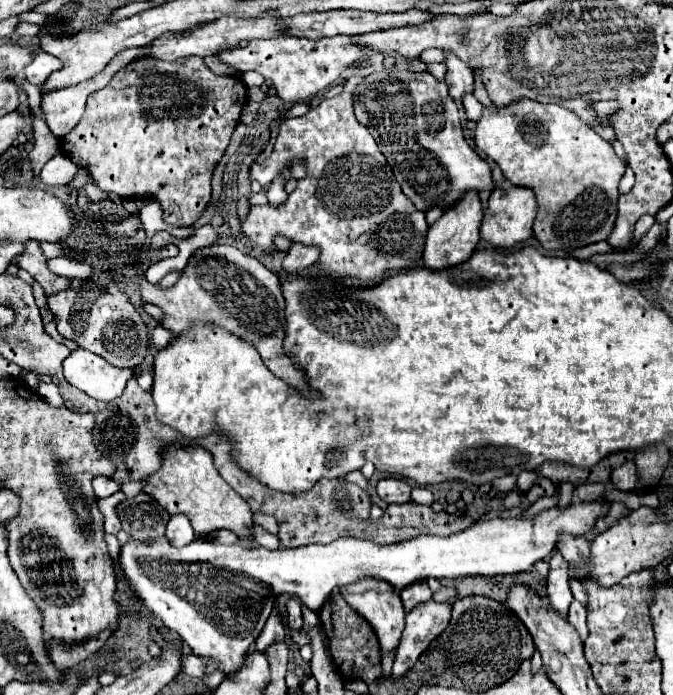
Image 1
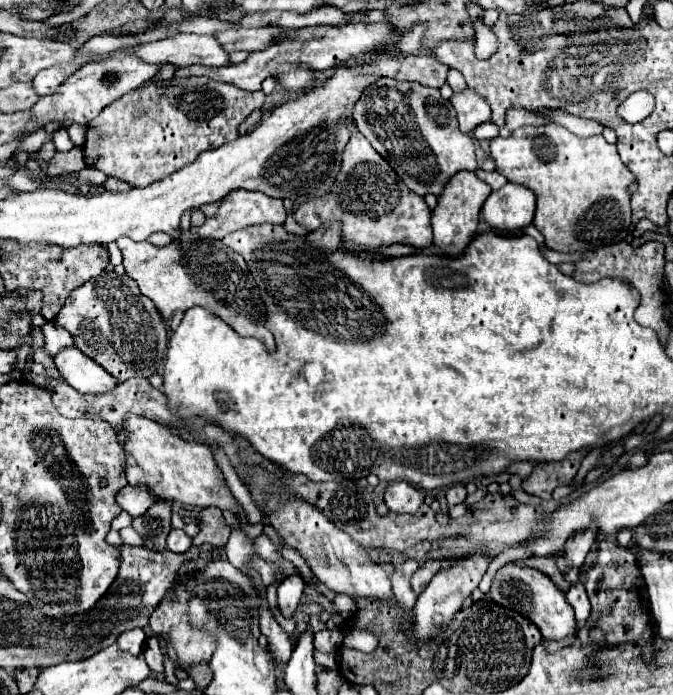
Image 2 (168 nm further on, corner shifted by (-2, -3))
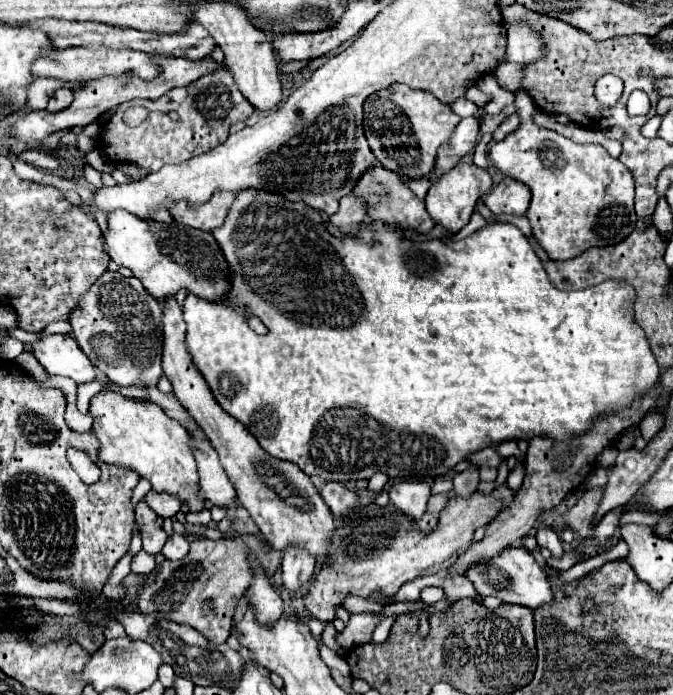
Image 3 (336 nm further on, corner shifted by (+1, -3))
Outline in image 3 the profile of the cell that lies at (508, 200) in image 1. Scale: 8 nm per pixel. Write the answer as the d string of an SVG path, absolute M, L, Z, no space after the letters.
M506 176L494 190L484 196L484 204L490 208L492 214L524 216L530 206L530 188Z

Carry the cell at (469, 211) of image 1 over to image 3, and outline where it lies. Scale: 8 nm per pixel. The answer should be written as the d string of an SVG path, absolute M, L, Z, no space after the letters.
M458 162L452 170L448 170L446 174L442 174L428 190L426 194L426 210L432 214L432 218L444 226L450 232L458 232L460 228L464 228L474 212L474 206L478 202L480 196L484 196L492 186L492 178L486 170L474 166L472 162Z

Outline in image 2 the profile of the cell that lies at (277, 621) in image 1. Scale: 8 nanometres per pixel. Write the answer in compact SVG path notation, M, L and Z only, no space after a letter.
M299 574L285 578L277 586L277 604L279 604L279 610L285 618L293 616L293 612L299 606L301 594L303 594L303 578Z

